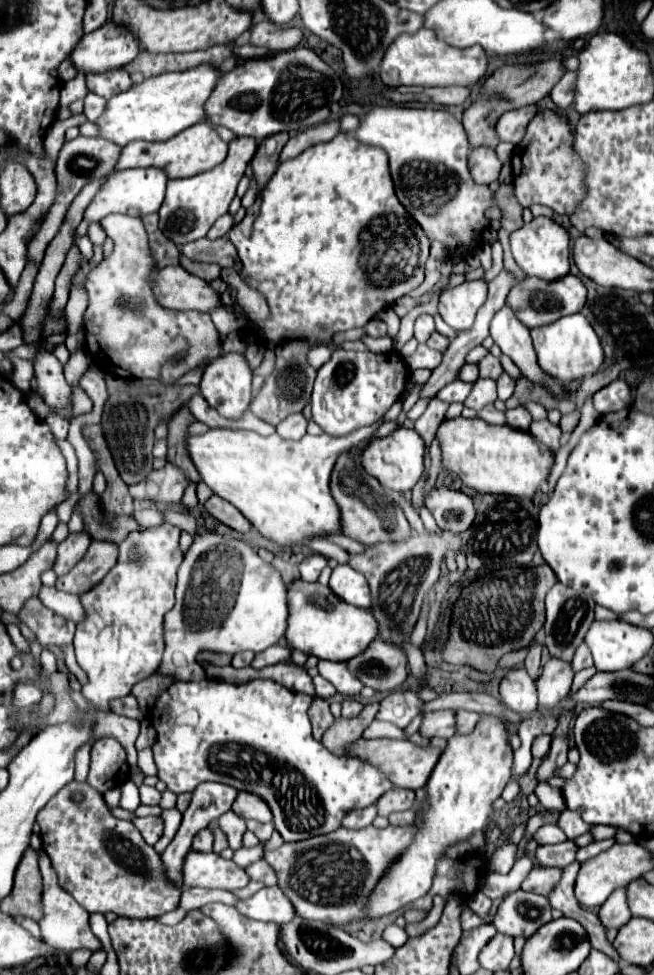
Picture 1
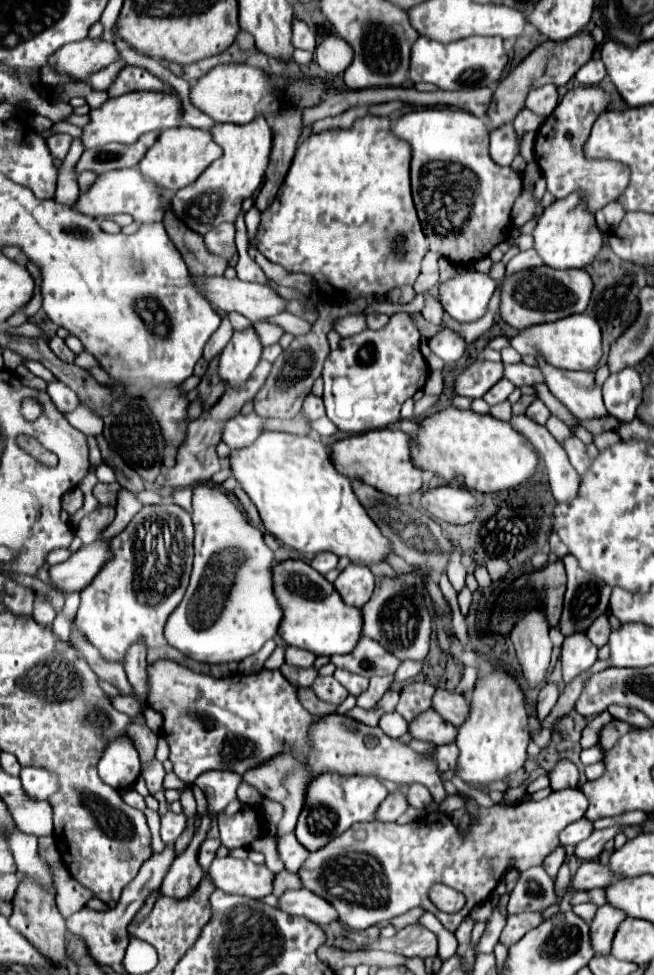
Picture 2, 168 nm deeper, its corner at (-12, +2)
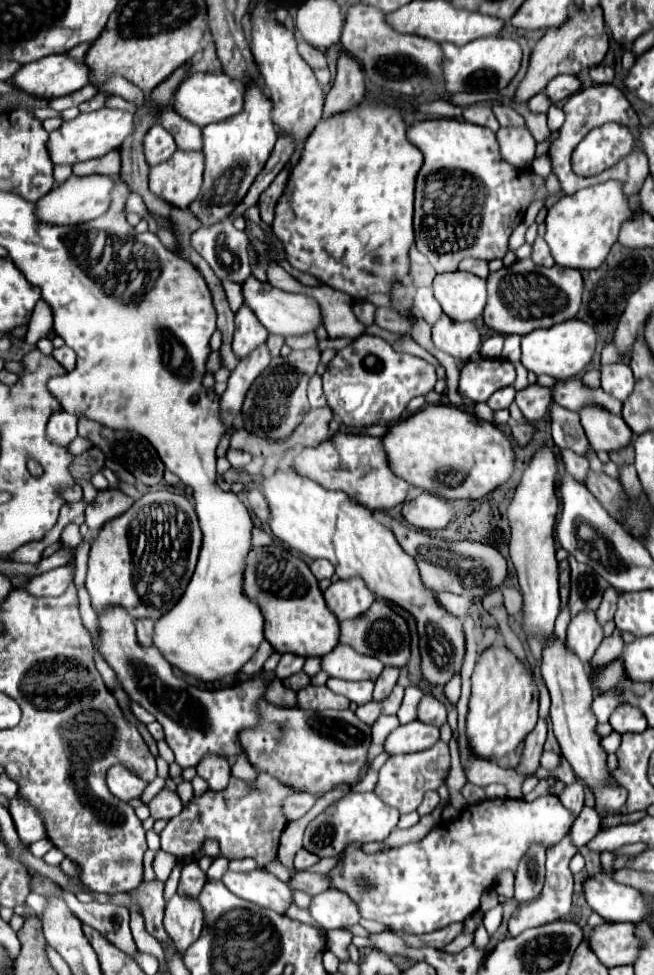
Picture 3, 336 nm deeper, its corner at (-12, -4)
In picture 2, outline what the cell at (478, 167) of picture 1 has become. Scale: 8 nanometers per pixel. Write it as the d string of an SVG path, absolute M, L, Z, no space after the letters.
M512 123L492 129L490 133L490 155L498 165L510 165L518 155L518 137Z

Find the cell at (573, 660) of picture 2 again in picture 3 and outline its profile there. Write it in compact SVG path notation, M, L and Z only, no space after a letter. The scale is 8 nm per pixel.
M582 613L580 617L574 617L568 625L566 647L586 665L602 639L602 627L598 625L594 613Z

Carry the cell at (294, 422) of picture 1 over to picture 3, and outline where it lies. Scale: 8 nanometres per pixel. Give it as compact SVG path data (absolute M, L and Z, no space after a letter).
M314 375L310 385L308 385L308 401L310 401L312 409L318 409L318 407L326 405L324 395L322 395L322 379L318 375Z

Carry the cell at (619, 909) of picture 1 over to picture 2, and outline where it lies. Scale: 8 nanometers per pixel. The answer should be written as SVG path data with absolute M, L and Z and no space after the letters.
M604 905L598 909L596 917L590 923L590 943L592 943L594 955L610 953L614 933L624 919L626 919L626 915L620 909L614 909L612 905Z

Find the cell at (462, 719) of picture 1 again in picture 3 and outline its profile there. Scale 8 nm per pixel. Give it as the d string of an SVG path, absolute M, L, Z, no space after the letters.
M424 695L420 701L420 709L418 709L418 721L442 727L446 723L446 719L448 719L446 705L432 695Z

